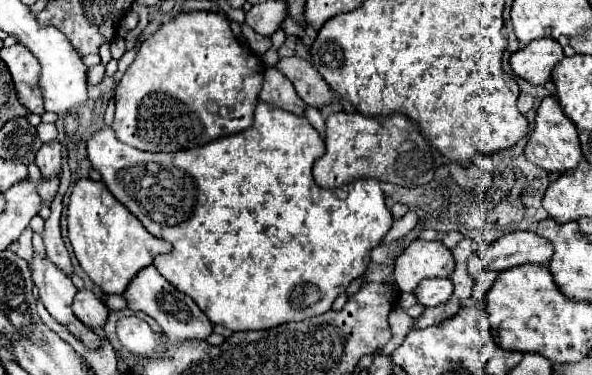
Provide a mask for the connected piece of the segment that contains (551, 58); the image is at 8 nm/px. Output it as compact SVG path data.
M542 38L538 42L530 42L512 54L510 66L516 76L526 82L540 86L550 80L552 68L564 58L562 46L554 38Z

